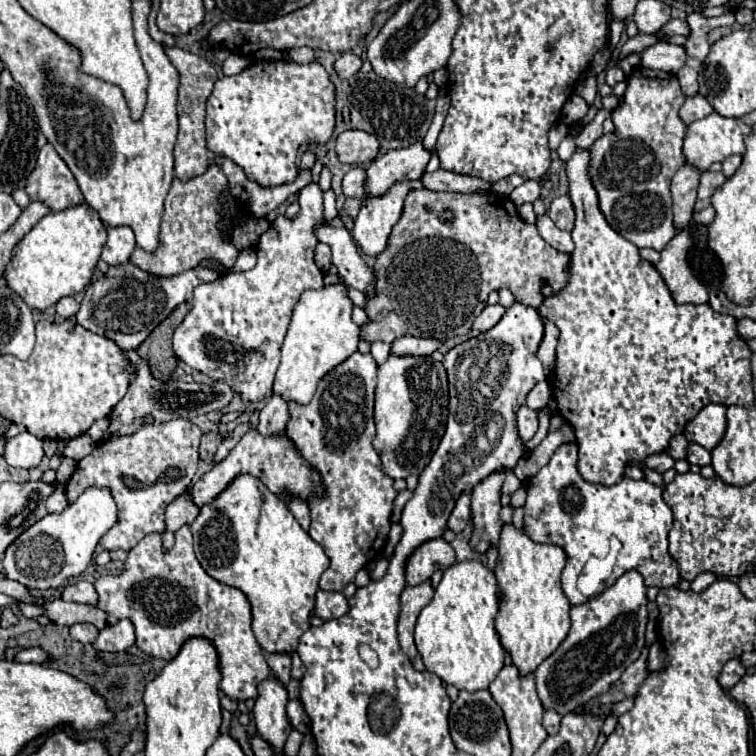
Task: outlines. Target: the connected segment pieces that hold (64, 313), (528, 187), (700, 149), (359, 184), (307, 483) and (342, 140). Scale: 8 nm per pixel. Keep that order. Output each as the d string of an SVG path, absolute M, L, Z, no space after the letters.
M62 297L58 303L56 303L56 313L62 317L62 319L70 319L78 313L78 303L74 297Z
M526 181L510 193L510 199L520 207L522 203L534 203L536 199L540 199L540 191L542 189L538 181Z
M714 111L710 115L706 115L704 119L698 119L698 121L688 125L688 133L684 139L682 153L686 155L688 163L694 163L694 167L706 171L714 161L724 161L730 155L744 153L746 151L744 139L750 133L752 133L752 127L746 125L742 119L730 119L730 117L724 117L724 115Z
M352 167L346 177L342 179L342 191L346 197L356 197L356 199L366 199L366 169L364 167Z
M250 429L238 445L230 451L230 455L214 465L192 489L190 489L190 499L202 507L212 503L238 475L254 475L258 477L280 501L288 503L290 499L300 499L300 501L310 501L316 497L324 495L324 481L322 475L316 467L312 467L304 457L300 457L300 451L296 449L294 441L286 435L286 431L276 433L276 435L262 435L256 429Z
M344 131L336 139L336 153L340 163L368 165L378 153L378 139L366 131Z

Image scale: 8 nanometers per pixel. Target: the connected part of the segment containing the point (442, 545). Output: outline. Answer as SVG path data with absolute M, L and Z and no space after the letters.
M442 537L430 539L414 549L406 561L406 583L418 585L434 573L434 569L448 569L456 563L454 549Z

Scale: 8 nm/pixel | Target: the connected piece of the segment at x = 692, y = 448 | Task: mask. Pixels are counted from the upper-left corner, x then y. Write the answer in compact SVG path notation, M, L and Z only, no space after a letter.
M690 443L688 445L688 463L696 463L700 467L704 465L710 465L710 451L706 451L702 445L698 443Z

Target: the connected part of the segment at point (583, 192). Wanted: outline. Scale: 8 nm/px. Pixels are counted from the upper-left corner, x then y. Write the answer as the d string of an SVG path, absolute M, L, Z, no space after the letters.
M576 149L574 155L566 161L566 173L568 173L568 181L570 181L570 197L576 209L576 227L572 229L572 239L574 239L574 253L572 253L572 271L570 271L570 281L568 285L556 295L556 297L548 297L542 307L540 307L540 315L548 321L552 321L558 331L560 331L560 339L558 339L558 349L556 349L556 369L550 381L552 385L552 397L556 401L558 413L572 425L574 433L576 433L576 445L578 445L578 471L580 475L590 481L590 483L602 483L602 485L614 485L618 483L618 479L624 477L624 469L626 465L630 465L632 461L644 461L648 455L652 453L662 453L668 447L668 441L676 435L682 433L684 427L698 415L698 411L702 407L706 407L708 403L720 403L720 405L744 405L750 407L750 403L754 401L754 393L752 393L752 379L750 379L750 355L752 351L746 347L744 339L738 339L736 333L736 319L730 315L718 315L708 303L704 305L676 305L664 279L658 275L658 271L654 269L654 265L650 265L648 261L642 261L638 255L638 247L624 239L622 235L618 235L608 221L604 219L600 205L598 205L598 193L592 185L592 179L588 175L588 167L590 167L590 149Z

